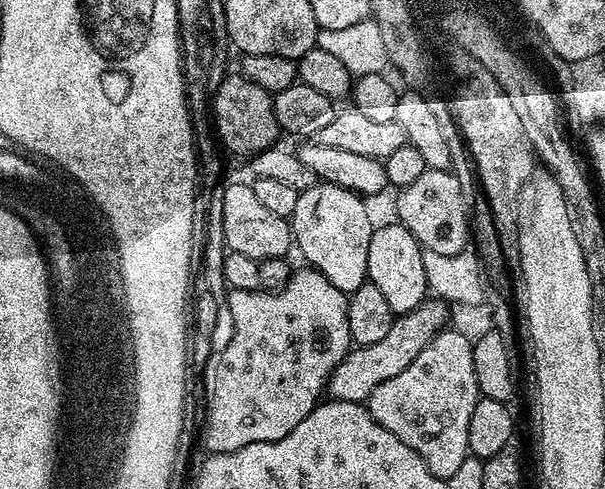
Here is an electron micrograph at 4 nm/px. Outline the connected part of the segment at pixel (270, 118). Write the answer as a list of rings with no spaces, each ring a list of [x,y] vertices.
[[[242,74],[227,77],[218,88],[216,85],[211,110],[218,141],[224,149],[226,147],[235,154],[255,155],[274,145],[281,134],[275,120],[272,95]]]

